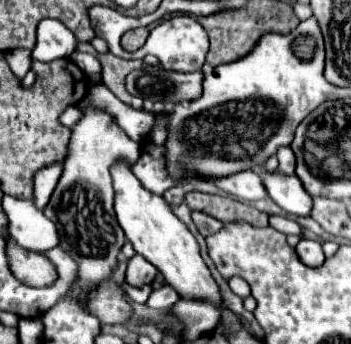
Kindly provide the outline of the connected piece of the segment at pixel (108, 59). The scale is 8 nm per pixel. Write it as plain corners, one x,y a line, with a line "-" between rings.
81,43
77,45
79,51
87,51
91,55
95,55
99,61
101,61
101,75
103,75
103,83
121,99
125,101
127,105
135,107
135,109
141,109
143,107
143,101
139,97
133,97
127,93
125,89
125,75
133,69
141,69
143,67
143,60
125,60
111,55
111,53
97,53
93,49
91,43

